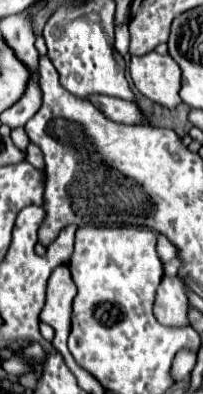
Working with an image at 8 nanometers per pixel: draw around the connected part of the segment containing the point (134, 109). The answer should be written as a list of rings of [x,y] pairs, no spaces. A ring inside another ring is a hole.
[[[91,95],[89,97],[91,103],[97,105],[97,109],[117,121],[117,123],[129,123],[129,125],[135,125],[135,123],[141,123],[143,121],[143,113],[141,109],[131,103],[131,101],[123,101],[123,99],[117,99],[117,97],[109,97],[109,95]]]

